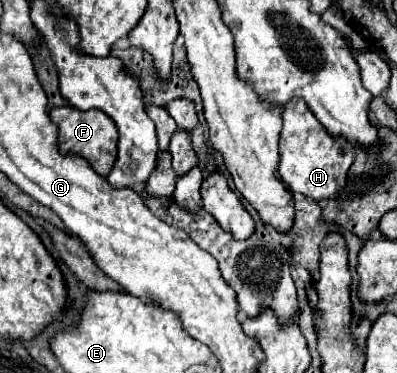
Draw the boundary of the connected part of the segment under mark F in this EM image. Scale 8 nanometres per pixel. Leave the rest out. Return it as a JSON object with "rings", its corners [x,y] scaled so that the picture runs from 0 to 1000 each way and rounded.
{"rings":[[[141,287],[126,298],[126,319],[131,330],[146,335],[146,394],[156,410],[186,410],[186,416],[202,416],[212,421],[227,448],[267,475],[292,432],[292,389],[297,389],[297,351],[292,351],[292,335],[287,324],[257,303],[257,298],[242,298],[242,292],[227,292],[227,298],[202,298],[202,292],[186,292],[186,287]]]}

